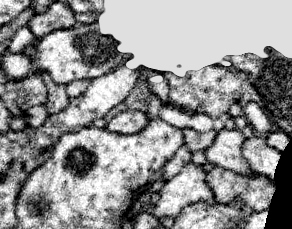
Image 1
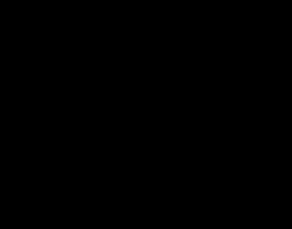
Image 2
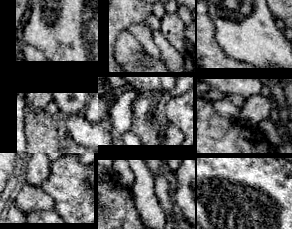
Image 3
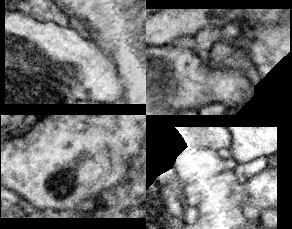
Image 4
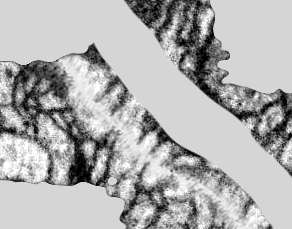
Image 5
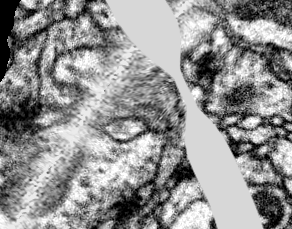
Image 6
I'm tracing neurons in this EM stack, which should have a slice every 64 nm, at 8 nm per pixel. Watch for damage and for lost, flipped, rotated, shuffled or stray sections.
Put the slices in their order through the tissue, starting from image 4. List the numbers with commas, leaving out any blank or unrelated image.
4, 1, 6, 3, 5

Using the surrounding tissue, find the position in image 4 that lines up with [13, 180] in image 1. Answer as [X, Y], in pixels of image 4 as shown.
[132, 193]

